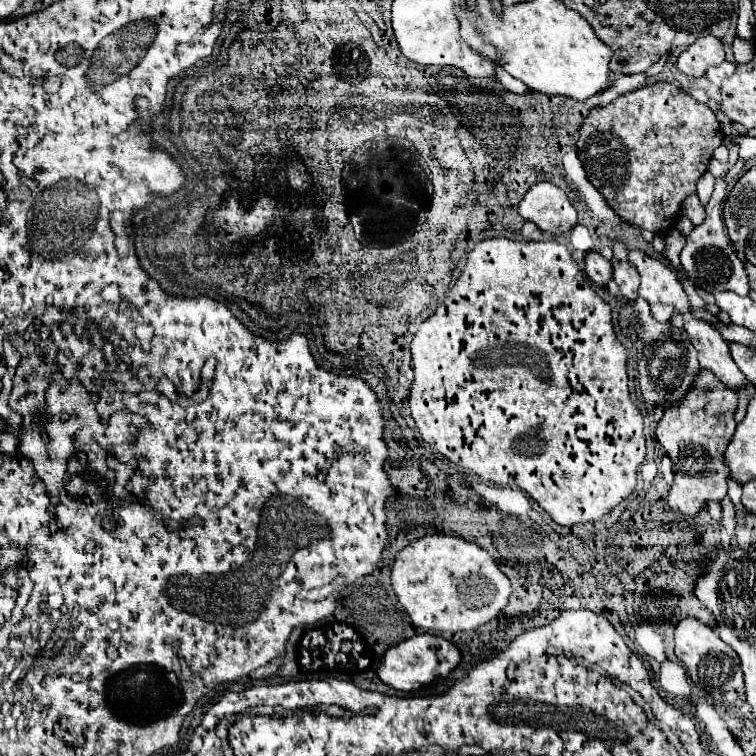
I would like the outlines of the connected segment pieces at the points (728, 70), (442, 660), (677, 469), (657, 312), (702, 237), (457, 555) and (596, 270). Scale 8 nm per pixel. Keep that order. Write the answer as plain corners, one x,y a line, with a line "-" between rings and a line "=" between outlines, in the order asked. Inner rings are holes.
722,62
719,66
712,66
706,70
706,78
712,82
712,84
720,84
726,76
730,76
734,72
734,64
732,62
=
418,634
400,642
398,646
388,648
378,668
378,676
382,682
392,686
394,690
414,692
414,690
420,690
422,686
432,684
434,680
446,680
460,662
462,662
462,654
454,642
432,636
432,634
=
700,370
696,380
692,382
692,390
676,402
676,406
668,406
664,410
662,420
658,422
656,428
656,438
658,442
666,448
668,456
674,462
674,486
670,488
668,494
668,504
672,510
682,512
682,514
696,514
702,504
708,500
722,500
728,492
728,464
724,462
724,450
732,438
732,432
736,428
734,422
734,412
738,408
738,394
732,390
726,390
724,382
720,382
710,370
=
652,304
652,316
660,322
668,322
672,318
672,312
674,308
672,306
666,306
666,304
=
724,176
716,178
714,191
710,202
706,204
706,220
704,224
696,226
692,234
686,238
686,244
680,254
680,262
684,270
688,272
690,278
694,278
694,284
700,286
706,292
712,290
730,290
736,292
738,296
748,296
750,294
750,282
748,274
744,270
744,262
734,254
734,248
730,240
726,238
724,222
722,222
722,203
729,195
730,189
724,183
=
442,534
414,540
396,554
392,588
414,626
442,632
474,630
498,618
512,594
508,576
496,566
484,548
466,542
464,538
=
590,250
586,254
584,262
586,262
586,274
590,276
590,280
596,282
596,284
600,284
600,286
606,286
608,280
610,280
610,276
612,276
612,264
610,264
610,260
606,260
600,252

